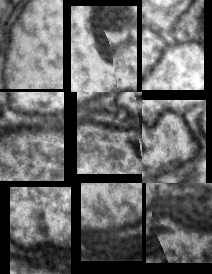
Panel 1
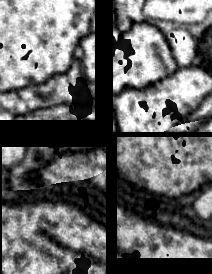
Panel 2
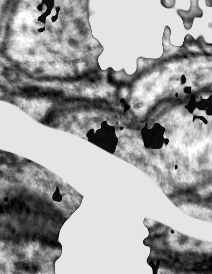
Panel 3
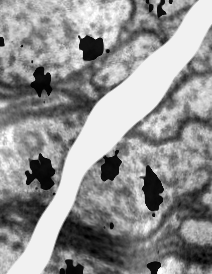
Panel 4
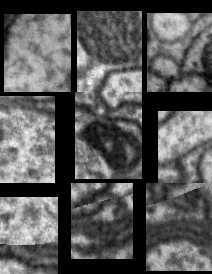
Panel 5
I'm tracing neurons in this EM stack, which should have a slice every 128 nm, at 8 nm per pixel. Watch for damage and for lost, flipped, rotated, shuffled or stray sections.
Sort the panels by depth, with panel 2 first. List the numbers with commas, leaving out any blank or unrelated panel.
2, 3, 4, 1, 5

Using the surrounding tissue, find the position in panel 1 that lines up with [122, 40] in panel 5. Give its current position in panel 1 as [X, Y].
[123, 14]

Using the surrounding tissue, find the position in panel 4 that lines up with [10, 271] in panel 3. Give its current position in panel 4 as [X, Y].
[6, 243]

